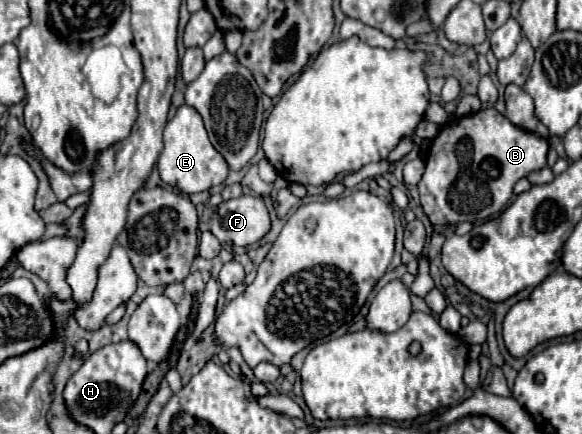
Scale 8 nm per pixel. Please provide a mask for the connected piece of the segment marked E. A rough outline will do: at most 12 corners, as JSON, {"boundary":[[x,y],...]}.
{"boundary":[[187,104],[165,126],[161,180],[183,194],[225,182],[229,166]]}

